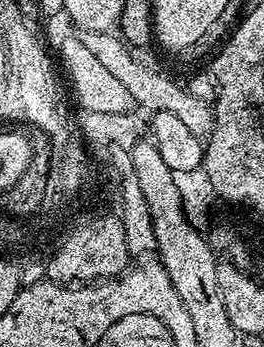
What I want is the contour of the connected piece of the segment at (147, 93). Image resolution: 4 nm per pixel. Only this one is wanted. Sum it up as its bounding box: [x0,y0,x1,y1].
[84,33,214,136]

